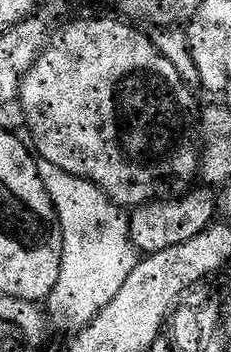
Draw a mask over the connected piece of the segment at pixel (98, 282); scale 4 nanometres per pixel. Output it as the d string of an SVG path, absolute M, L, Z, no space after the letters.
M41 158L36 159L36 168L46 193L50 193L62 237L58 281L48 294L46 307L79 329L91 323L110 297L118 293L122 281L126 281L130 269L138 262L138 251L129 230L130 219L120 212L123 210L119 204L89 179L66 173L58 169L58 165Z

